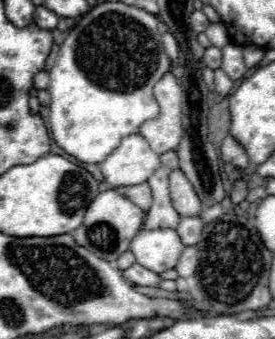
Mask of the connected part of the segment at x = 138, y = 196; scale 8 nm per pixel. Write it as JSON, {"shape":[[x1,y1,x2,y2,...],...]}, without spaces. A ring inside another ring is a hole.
{"shape":[[143,182,143,184,137,184,137,186,125,186,125,188,117,188,117,192,119,194,123,194,123,196,127,196,135,206,139,206,143,212,147,212,149,210,149,206,151,206,151,188,149,188,149,184,147,182]]}

